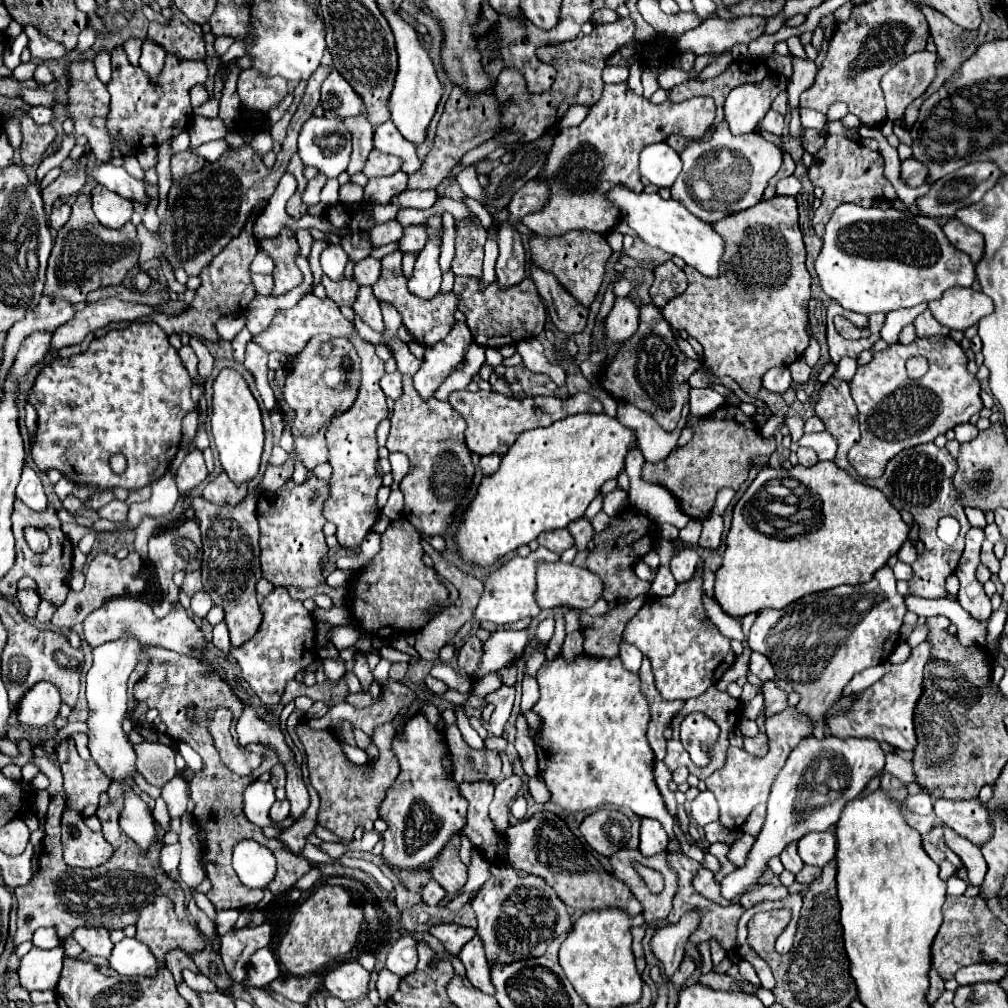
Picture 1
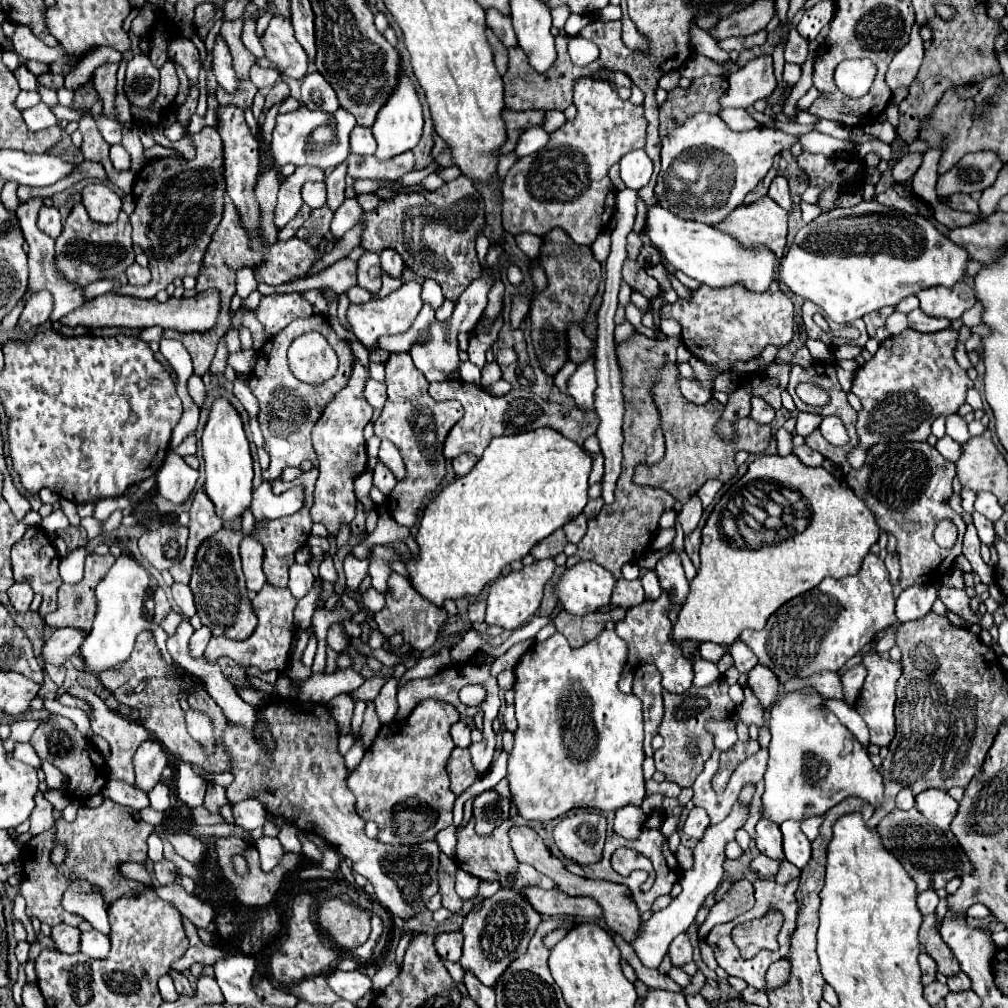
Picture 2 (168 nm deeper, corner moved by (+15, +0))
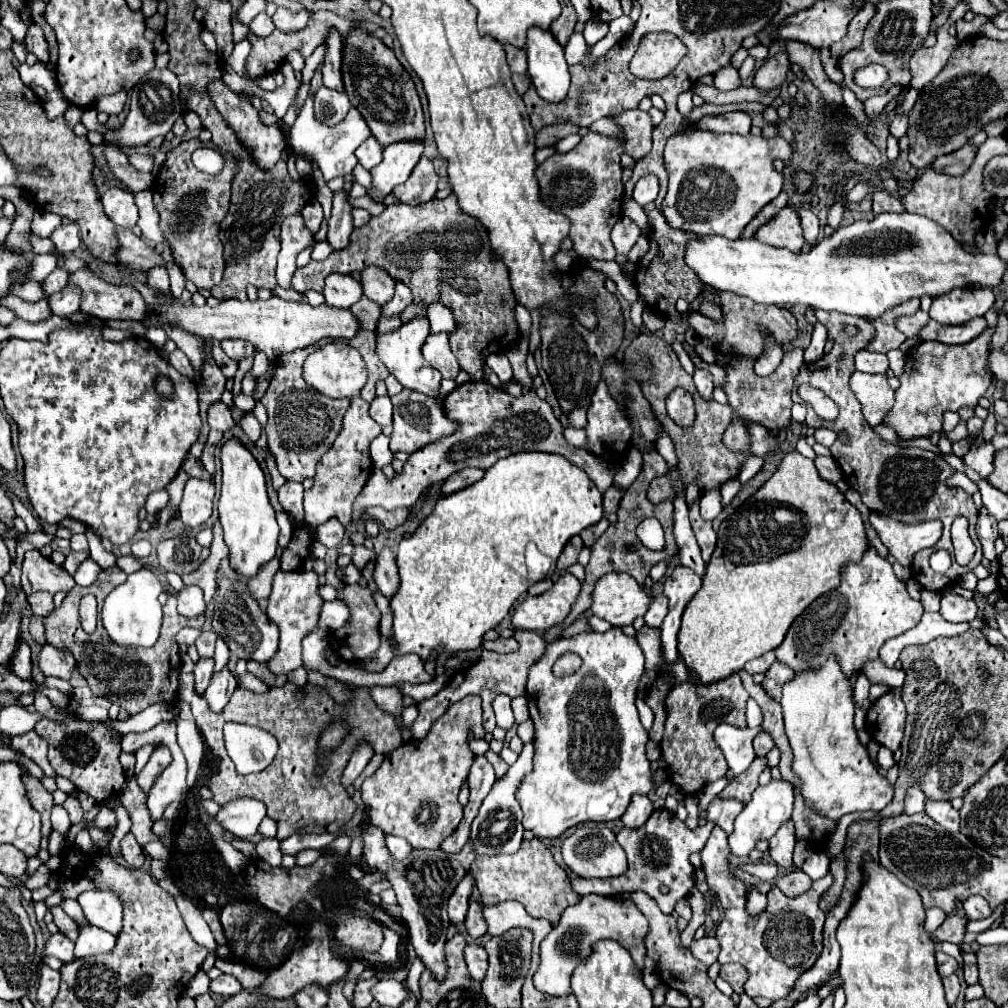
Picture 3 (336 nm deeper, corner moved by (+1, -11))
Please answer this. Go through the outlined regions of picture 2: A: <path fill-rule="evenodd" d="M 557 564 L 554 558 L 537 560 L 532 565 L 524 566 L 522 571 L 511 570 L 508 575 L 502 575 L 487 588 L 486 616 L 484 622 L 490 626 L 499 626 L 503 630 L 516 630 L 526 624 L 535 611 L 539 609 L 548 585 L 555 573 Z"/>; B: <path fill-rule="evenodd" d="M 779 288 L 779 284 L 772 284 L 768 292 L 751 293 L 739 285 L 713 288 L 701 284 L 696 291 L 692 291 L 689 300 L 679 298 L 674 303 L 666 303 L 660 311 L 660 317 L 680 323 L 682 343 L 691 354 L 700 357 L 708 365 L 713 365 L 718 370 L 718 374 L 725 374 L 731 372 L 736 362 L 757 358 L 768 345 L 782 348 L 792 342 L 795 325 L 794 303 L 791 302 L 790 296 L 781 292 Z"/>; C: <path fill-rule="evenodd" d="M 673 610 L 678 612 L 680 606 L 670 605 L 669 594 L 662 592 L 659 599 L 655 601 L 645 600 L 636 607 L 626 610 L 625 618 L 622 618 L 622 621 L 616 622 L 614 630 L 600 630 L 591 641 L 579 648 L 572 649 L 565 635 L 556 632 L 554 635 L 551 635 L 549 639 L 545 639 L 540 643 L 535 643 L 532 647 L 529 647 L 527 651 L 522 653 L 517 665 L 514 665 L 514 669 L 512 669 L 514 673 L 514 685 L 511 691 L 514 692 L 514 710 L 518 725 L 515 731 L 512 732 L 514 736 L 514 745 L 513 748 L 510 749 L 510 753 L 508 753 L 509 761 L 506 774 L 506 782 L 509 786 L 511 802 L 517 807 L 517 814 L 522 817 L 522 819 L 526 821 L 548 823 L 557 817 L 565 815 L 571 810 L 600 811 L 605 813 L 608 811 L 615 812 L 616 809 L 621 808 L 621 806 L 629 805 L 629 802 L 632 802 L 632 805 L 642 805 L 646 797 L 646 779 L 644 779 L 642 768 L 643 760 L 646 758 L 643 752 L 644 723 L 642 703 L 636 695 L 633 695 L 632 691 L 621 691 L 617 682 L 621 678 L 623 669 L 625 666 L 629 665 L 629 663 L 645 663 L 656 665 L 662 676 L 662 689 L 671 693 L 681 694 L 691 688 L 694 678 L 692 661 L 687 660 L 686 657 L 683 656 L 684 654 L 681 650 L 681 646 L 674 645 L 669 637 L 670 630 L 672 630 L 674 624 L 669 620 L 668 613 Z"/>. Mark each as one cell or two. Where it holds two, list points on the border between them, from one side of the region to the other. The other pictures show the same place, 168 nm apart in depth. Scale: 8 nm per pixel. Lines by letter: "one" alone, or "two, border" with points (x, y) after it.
A: one
B: one
C: two, border (614, 629), (626, 643), (628, 664)

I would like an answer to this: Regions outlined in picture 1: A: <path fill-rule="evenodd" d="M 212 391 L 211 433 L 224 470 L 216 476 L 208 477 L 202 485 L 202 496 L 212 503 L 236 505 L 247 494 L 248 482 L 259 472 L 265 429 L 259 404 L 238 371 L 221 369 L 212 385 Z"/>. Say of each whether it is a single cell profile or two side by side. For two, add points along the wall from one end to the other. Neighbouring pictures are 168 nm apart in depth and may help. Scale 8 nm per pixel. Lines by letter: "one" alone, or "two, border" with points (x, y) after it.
A: two, border (223, 470), (235, 482), (247, 482)

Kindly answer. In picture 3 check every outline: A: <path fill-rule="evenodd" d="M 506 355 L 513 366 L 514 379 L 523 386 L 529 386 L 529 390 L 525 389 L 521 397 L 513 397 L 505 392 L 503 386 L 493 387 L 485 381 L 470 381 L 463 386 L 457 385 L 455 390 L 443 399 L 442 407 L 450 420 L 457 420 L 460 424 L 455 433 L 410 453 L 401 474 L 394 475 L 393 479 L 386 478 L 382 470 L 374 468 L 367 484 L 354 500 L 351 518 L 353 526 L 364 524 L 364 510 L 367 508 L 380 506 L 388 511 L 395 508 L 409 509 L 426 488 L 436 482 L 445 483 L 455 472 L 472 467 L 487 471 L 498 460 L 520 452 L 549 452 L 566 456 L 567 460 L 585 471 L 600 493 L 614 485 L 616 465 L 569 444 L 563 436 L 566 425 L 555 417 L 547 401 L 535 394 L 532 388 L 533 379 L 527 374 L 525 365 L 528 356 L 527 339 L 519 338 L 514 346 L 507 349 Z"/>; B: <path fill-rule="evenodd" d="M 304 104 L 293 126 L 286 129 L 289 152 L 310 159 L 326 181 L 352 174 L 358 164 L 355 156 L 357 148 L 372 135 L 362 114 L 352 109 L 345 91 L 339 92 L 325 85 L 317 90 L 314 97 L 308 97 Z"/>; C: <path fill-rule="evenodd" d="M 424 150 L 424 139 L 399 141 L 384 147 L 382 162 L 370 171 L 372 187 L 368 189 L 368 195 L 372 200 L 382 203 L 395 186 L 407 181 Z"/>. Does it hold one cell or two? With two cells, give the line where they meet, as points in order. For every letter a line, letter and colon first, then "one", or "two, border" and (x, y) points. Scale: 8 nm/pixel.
A: one
B: two, border (314, 97), (314, 115), (317, 119), (328, 125), (342, 120), (351, 108)
C: one

